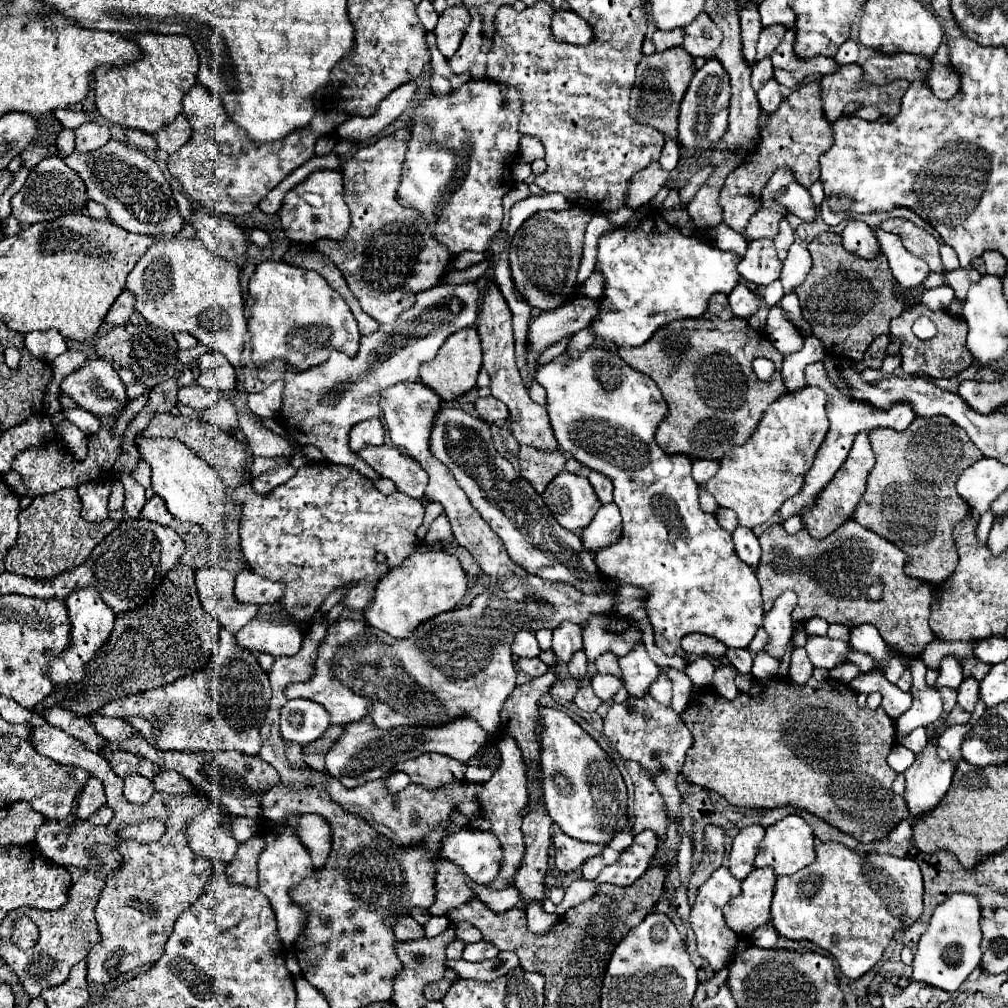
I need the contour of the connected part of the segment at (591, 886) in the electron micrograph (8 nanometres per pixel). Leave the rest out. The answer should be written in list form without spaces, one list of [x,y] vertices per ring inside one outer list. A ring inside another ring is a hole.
[[[577,879],[573,881],[567,889],[565,889],[565,899],[555,907],[555,913],[557,915],[563,915],[565,911],[569,911],[571,907],[591,899],[597,891],[597,885],[593,881],[583,881],[583,879]]]

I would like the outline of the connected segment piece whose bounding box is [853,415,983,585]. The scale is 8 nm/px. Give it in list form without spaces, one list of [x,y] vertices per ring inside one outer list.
[[[943,415],[917,417],[905,431],[871,429],[869,441],[877,461],[867,477],[867,493],[857,505],[853,519],[861,523],[865,529],[875,531],[887,541],[899,545],[911,557],[911,561],[907,563],[909,575],[935,585],[945,581],[957,567],[953,527],[971,511],[969,505],[957,495],[955,479],[961,475],[961,471],[965,471],[969,465],[979,461],[983,453],[979,453],[979,449],[963,429],[959,429],[951,419]]]

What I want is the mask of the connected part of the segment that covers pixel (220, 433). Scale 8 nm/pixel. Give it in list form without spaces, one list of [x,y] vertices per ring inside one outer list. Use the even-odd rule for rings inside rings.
[[[157,413],[151,419],[151,423],[147,425],[147,429],[143,431],[143,437],[147,437],[147,439],[167,437],[167,439],[181,441],[191,451],[195,451],[197,457],[201,457],[203,461],[207,461],[211,465],[211,469],[221,477],[225,487],[237,487],[239,483],[243,483],[251,477],[251,461],[253,459],[247,457],[245,443],[239,441],[235,435],[231,435],[231,433],[227,433],[215,425],[193,421],[189,417],[173,417],[171,413]]]

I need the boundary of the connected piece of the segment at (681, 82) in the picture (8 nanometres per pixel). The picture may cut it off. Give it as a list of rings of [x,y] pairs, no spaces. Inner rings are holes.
[[[667,49],[663,53],[645,55],[637,67],[637,81],[631,89],[631,117],[641,123],[657,129],[661,135],[673,139],[679,143],[677,137],[677,117],[679,117],[679,105],[683,101],[683,95],[691,83],[691,77],[695,73],[693,57],[683,49]]]

